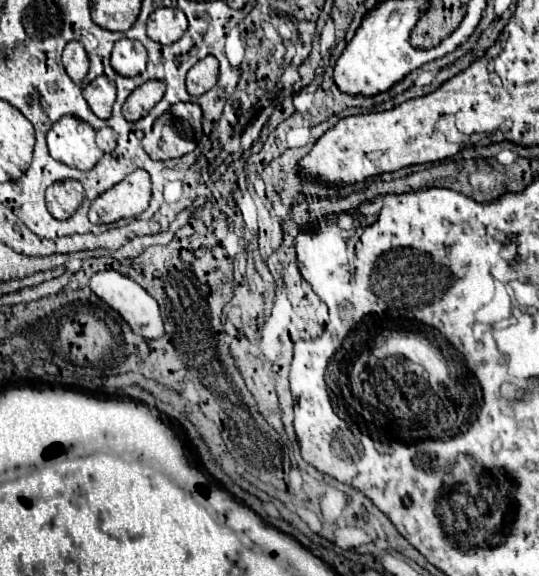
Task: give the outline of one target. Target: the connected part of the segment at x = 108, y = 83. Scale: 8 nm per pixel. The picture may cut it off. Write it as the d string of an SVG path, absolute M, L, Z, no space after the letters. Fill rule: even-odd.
M98 76L94 78L86 88L84 88L84 98L92 112L98 118L108 118L112 114L112 106L116 102L116 86L108 76Z

